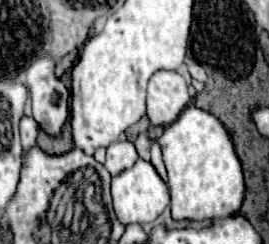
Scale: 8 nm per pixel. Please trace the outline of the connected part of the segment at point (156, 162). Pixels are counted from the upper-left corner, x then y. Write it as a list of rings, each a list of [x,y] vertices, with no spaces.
[[[152,142],[152,158],[150,158],[150,162],[152,162],[152,166],[156,168],[158,176],[160,176],[162,180],[166,180],[166,170],[164,170],[164,162],[162,162],[162,156],[160,156],[160,146],[158,146],[156,142]]]

